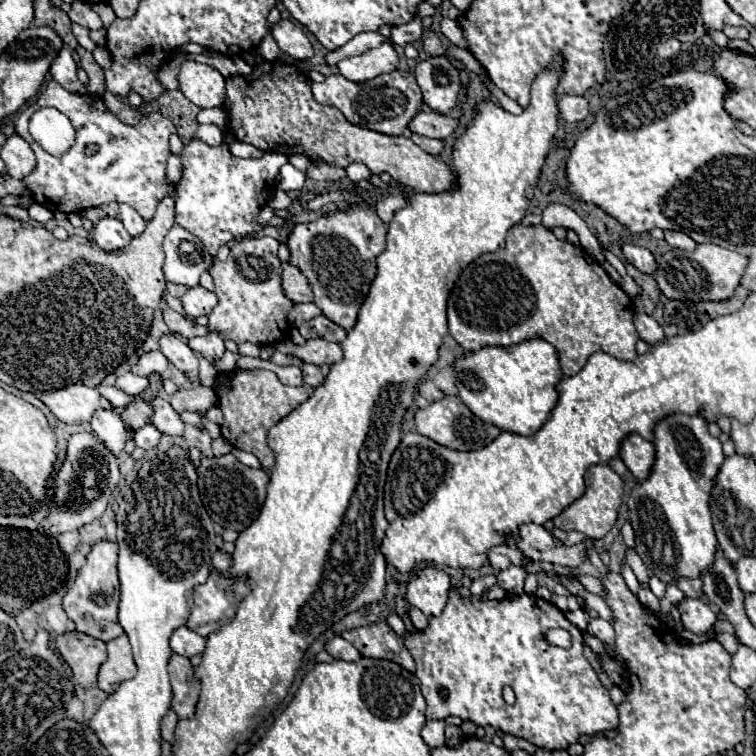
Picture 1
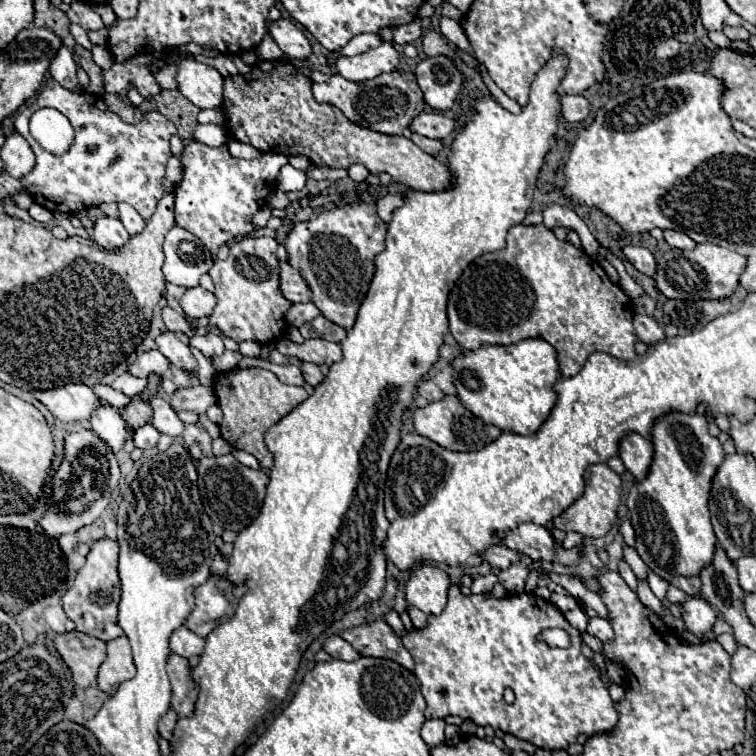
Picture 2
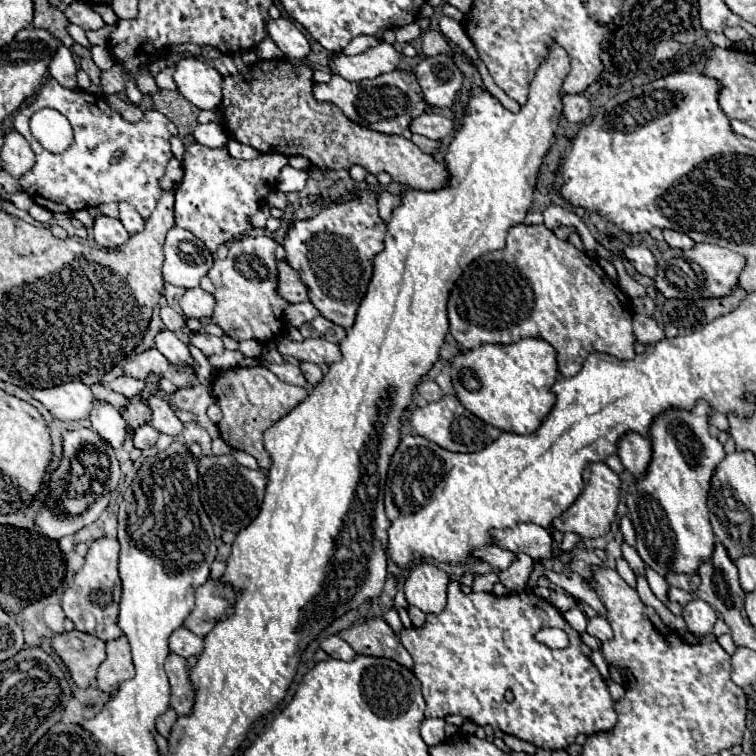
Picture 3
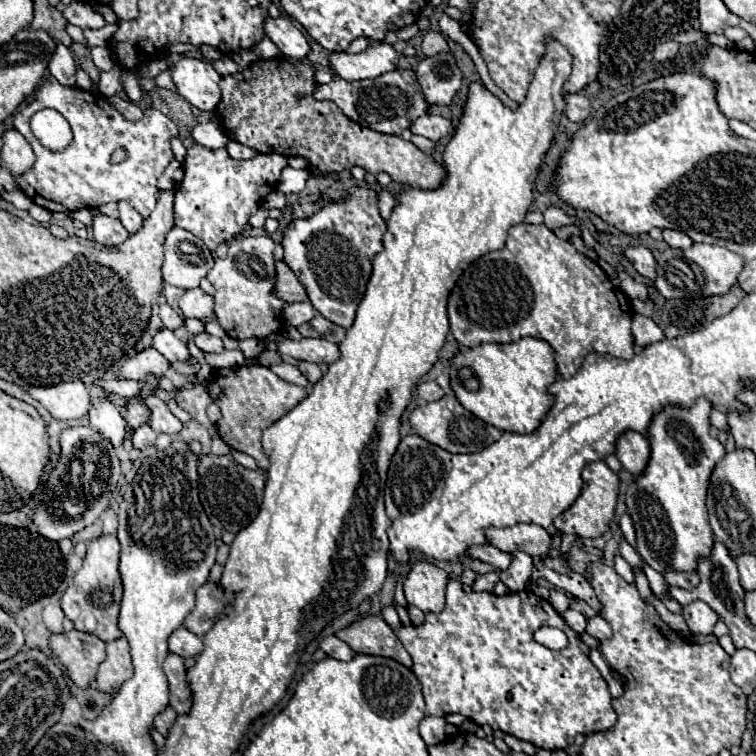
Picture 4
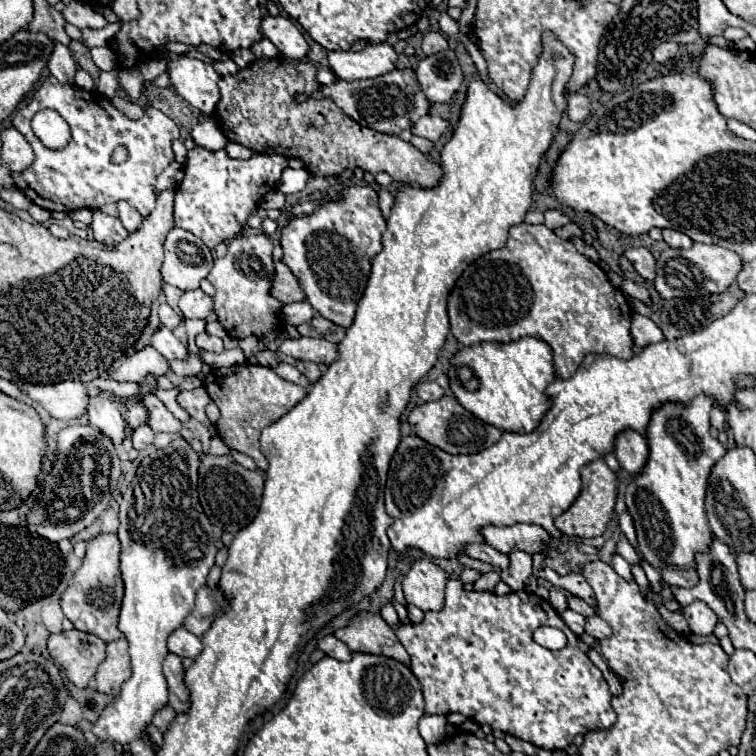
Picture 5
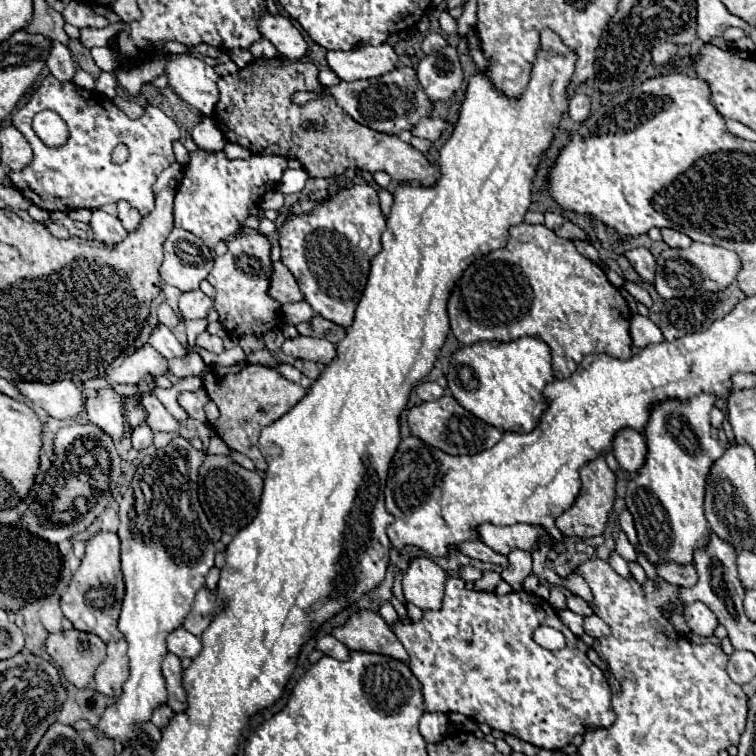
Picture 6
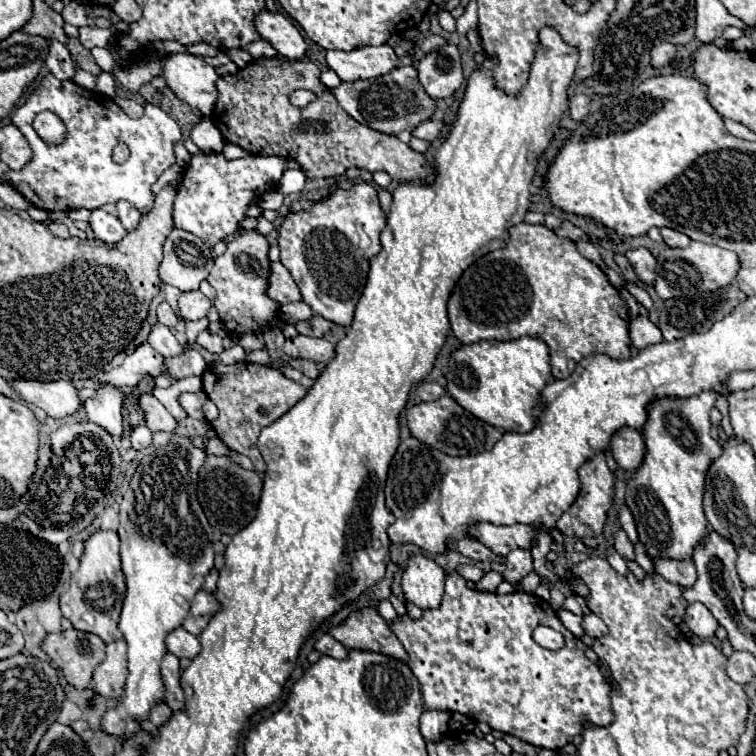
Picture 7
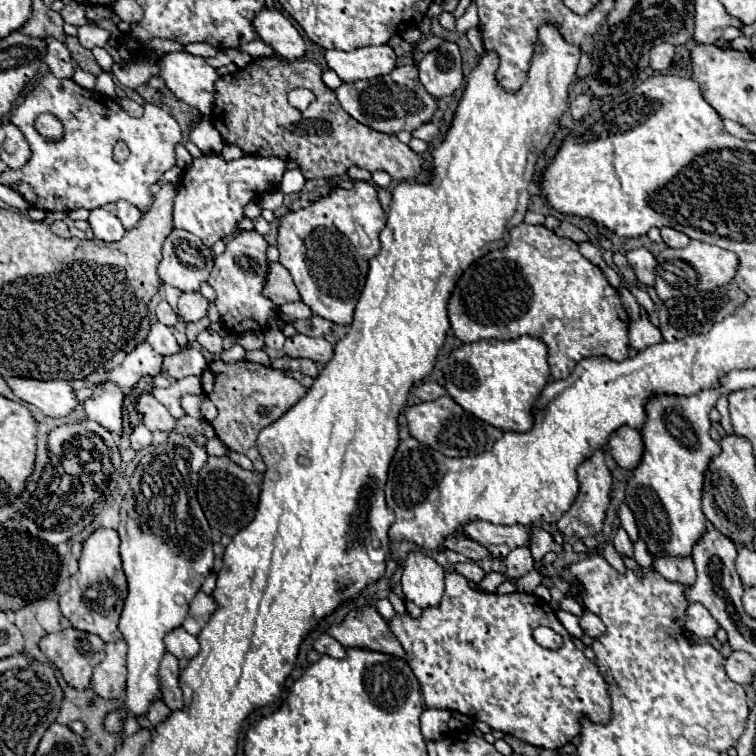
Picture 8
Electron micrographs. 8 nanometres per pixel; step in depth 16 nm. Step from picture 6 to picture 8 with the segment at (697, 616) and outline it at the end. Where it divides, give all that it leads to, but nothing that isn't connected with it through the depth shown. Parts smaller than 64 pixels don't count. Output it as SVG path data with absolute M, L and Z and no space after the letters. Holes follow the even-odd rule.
M692 602L688 604L686 610L686 628L700 638L714 638L718 630L718 622L710 616L710 612L702 604Z

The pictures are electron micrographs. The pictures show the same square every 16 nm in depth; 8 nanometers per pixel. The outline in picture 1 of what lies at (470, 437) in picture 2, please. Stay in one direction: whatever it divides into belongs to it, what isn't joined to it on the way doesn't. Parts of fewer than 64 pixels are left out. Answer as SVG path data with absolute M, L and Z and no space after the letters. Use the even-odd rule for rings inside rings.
M444 396L438 402L432 402L426 408L416 410L414 414L414 422L416 422L416 432L434 440L440 446L446 446L450 450L480 450L486 446L486 442L490 444L492 440L498 438L500 428L486 424L484 420L476 418L462 402L458 396Z

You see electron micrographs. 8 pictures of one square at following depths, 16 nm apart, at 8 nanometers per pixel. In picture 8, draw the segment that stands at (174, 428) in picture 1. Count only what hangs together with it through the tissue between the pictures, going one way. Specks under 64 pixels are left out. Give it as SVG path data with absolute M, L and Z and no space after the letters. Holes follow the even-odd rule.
M140 394L138 396L138 402L136 402L136 408L142 416L142 424L148 428L148 430L174 430L174 416L152 396L152 394Z

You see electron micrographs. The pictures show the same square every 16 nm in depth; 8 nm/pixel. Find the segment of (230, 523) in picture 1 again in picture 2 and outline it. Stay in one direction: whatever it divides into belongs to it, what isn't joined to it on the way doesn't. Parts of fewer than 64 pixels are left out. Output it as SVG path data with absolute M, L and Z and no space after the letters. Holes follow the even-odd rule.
M232 454L200 458L198 464L200 498L210 520L222 526L224 530L240 532L258 516L266 494L266 484L268 484L268 474L264 470L246 468Z

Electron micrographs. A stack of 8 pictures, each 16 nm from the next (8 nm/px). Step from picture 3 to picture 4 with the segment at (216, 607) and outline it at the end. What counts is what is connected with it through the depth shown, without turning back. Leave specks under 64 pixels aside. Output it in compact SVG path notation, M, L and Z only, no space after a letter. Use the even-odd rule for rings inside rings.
M218 584L200 586L196 590L196 606L184 620L184 628L202 638L212 628L216 616L222 616L226 612L228 604L230 600Z

